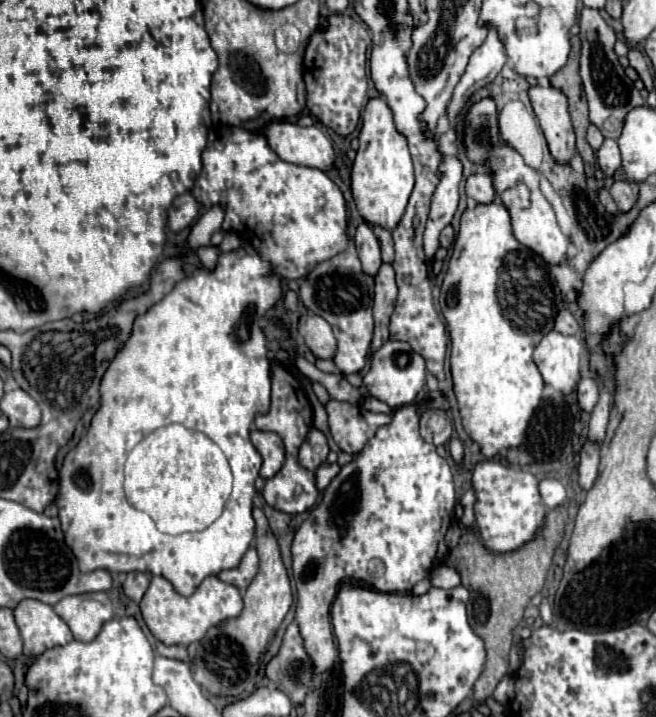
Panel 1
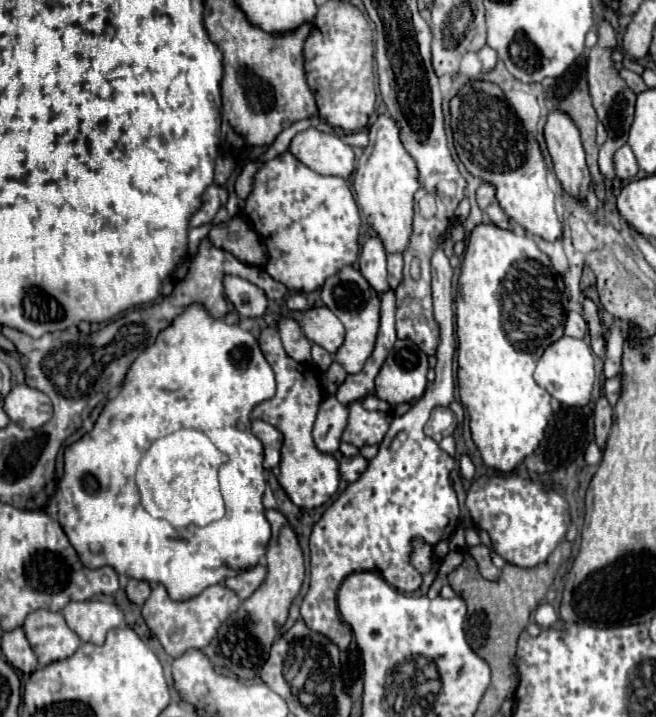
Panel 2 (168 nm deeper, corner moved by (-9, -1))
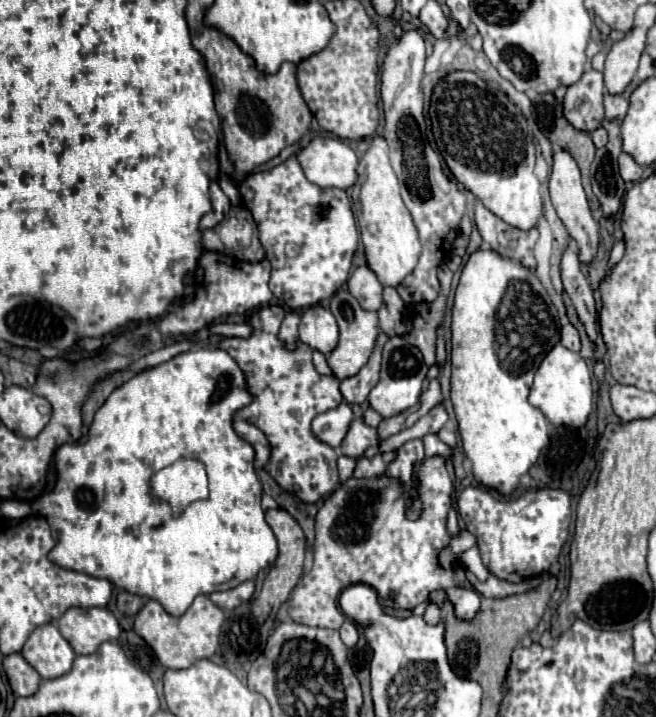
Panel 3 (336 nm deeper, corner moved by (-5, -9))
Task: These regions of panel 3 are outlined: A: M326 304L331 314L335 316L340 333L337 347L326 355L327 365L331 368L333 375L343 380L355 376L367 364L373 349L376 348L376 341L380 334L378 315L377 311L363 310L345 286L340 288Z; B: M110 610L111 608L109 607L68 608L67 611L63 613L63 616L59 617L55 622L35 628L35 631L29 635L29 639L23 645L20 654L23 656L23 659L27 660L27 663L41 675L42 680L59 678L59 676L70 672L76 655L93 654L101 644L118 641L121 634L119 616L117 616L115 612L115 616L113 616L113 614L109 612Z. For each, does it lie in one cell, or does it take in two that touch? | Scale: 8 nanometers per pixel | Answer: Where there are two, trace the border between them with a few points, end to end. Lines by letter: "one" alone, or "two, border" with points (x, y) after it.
A: one
B: two, border (55, 622), (60, 635), (76, 654)

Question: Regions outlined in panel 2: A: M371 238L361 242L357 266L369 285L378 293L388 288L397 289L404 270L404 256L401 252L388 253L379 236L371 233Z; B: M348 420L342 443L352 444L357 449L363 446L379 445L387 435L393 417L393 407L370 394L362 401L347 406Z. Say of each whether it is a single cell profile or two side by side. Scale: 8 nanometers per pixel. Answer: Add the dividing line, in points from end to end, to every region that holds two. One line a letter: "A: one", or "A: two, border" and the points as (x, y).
A: two, border (388, 253), (385, 256), (385, 261), (389, 286)
B: two, border (362, 401), (361, 403), (369, 410), (392, 412)

